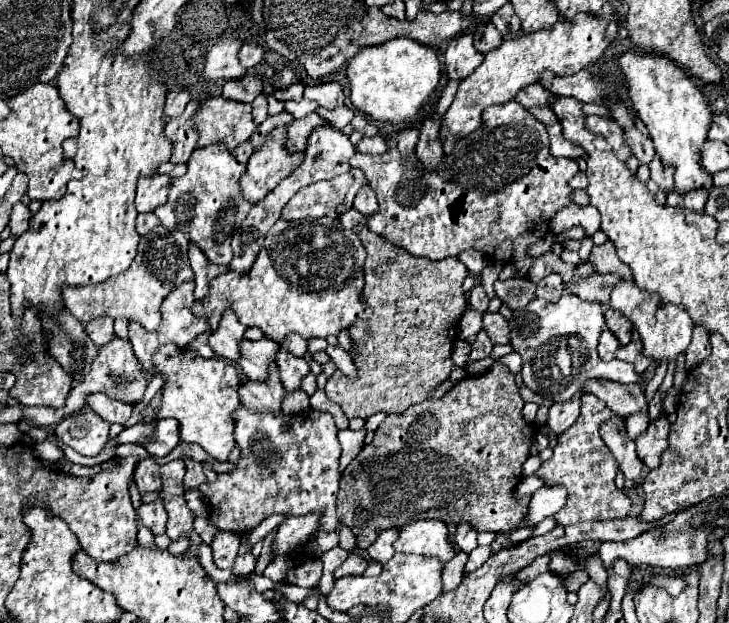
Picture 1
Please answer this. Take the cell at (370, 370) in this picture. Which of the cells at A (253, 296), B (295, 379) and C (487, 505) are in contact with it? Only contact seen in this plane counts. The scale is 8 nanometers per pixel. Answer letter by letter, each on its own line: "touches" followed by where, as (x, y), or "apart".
A: touches (364, 284)
B: apart
C: touches (407, 407)

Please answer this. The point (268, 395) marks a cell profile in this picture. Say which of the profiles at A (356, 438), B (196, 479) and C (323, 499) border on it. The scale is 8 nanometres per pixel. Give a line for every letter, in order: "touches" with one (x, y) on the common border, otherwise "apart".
A: apart
B: apart
C: touches (259, 412)

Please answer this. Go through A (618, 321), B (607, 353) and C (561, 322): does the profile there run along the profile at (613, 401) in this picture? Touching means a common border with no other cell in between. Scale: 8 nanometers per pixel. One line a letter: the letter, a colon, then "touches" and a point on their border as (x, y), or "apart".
A: apart
B: apart
C: touches (606, 379)

